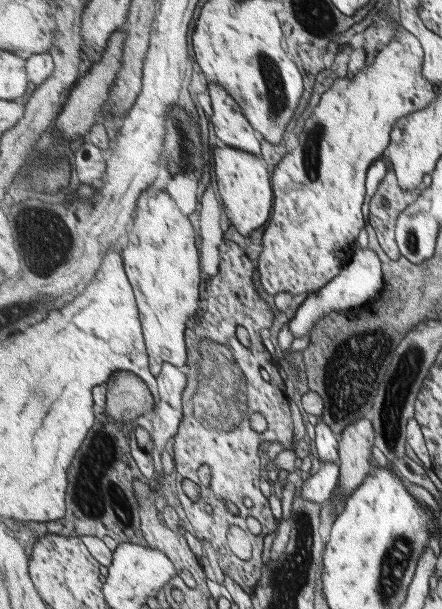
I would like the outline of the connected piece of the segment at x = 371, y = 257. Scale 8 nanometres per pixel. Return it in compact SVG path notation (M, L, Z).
M358 248L353 258L345 263L340 275L313 294L309 294L297 309L296 315L288 323L291 332L296 338L311 337L311 332L328 315L334 313L347 313L378 299L385 287L383 263L380 256L370 248Z

